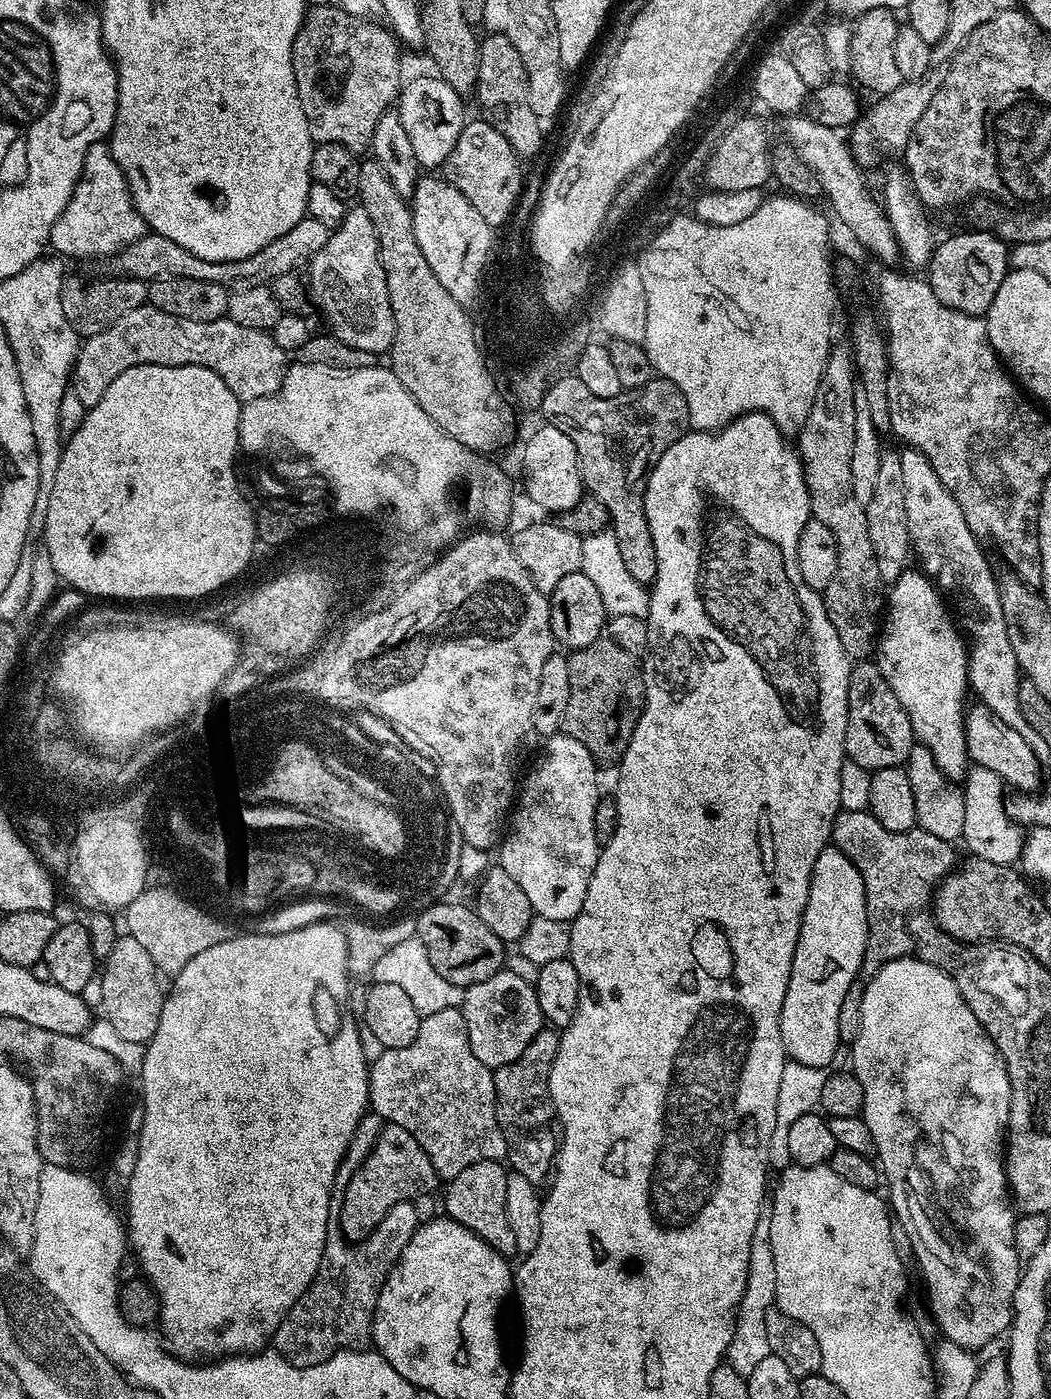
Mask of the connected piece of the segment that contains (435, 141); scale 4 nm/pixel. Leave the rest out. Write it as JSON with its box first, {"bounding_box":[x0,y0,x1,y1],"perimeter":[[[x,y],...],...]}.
{"bounding_box":[396,76,466,170],"perimeter":[[[420,76],[409,83],[407,81],[401,87],[396,106],[397,116],[413,145],[415,158],[421,167],[428,170],[443,165],[466,123],[461,93],[454,91],[445,80],[432,76]]]}

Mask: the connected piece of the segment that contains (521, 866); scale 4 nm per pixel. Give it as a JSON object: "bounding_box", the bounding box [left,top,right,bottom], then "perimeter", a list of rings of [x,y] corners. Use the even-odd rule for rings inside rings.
{"bounding_box":[498,734,602,922],"perimeter":[[[557,734],[547,737],[543,744],[544,753],[537,758],[532,769],[527,769],[519,785],[510,827],[498,848],[498,864],[526,894],[537,917],[570,922],[582,910],[582,902],[586,902],[586,890],[602,847],[594,834],[594,810],[602,798],[602,792],[596,785],[598,765],[590,750],[586,750],[578,738]]]}

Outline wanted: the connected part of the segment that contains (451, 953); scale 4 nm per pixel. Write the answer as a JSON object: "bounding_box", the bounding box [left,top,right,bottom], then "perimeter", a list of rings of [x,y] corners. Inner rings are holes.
{"bounding_box":[415,902,506,989],"perimeter":[[[437,902],[415,917],[416,930],[422,935],[430,966],[454,986],[466,989],[474,982],[494,978],[506,964],[506,944],[482,922],[471,907]]]}

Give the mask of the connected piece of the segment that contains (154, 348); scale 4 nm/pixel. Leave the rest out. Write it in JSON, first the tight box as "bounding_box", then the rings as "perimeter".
{"bounding_box":[70,304,290,410],"perimeter":[[[143,304],[138,310],[130,310],[126,318],[118,318],[114,326],[102,330],[98,334],[87,337],[80,345],[80,353],[76,356],[76,364],[72,367],[70,381],[71,395],[76,397],[84,410],[98,406],[102,394],[106,394],[106,386],[118,378],[118,374],[126,374],[134,366],[157,364],[158,366],[202,366],[214,370],[241,402],[255,402],[272,396],[282,386],[284,374],[290,367],[289,353],[274,342],[271,331],[250,326],[238,326],[238,322],[230,319],[202,322],[201,320],[180,320],[176,316],[158,310],[153,304]]]}

